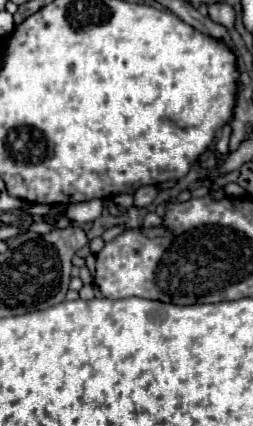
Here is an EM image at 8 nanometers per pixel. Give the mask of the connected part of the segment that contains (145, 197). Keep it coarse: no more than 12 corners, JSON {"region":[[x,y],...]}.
{"region":[[156,186],[136,190],[136,206],[148,206],[158,194]]}

